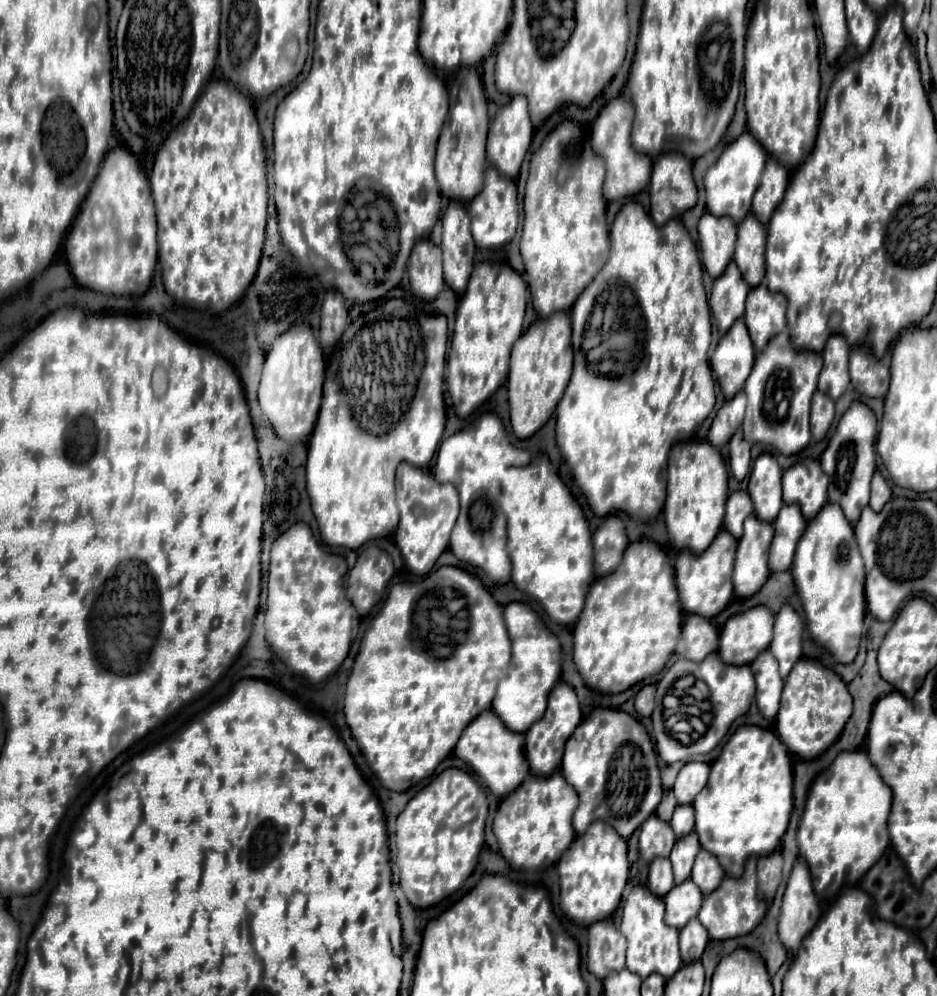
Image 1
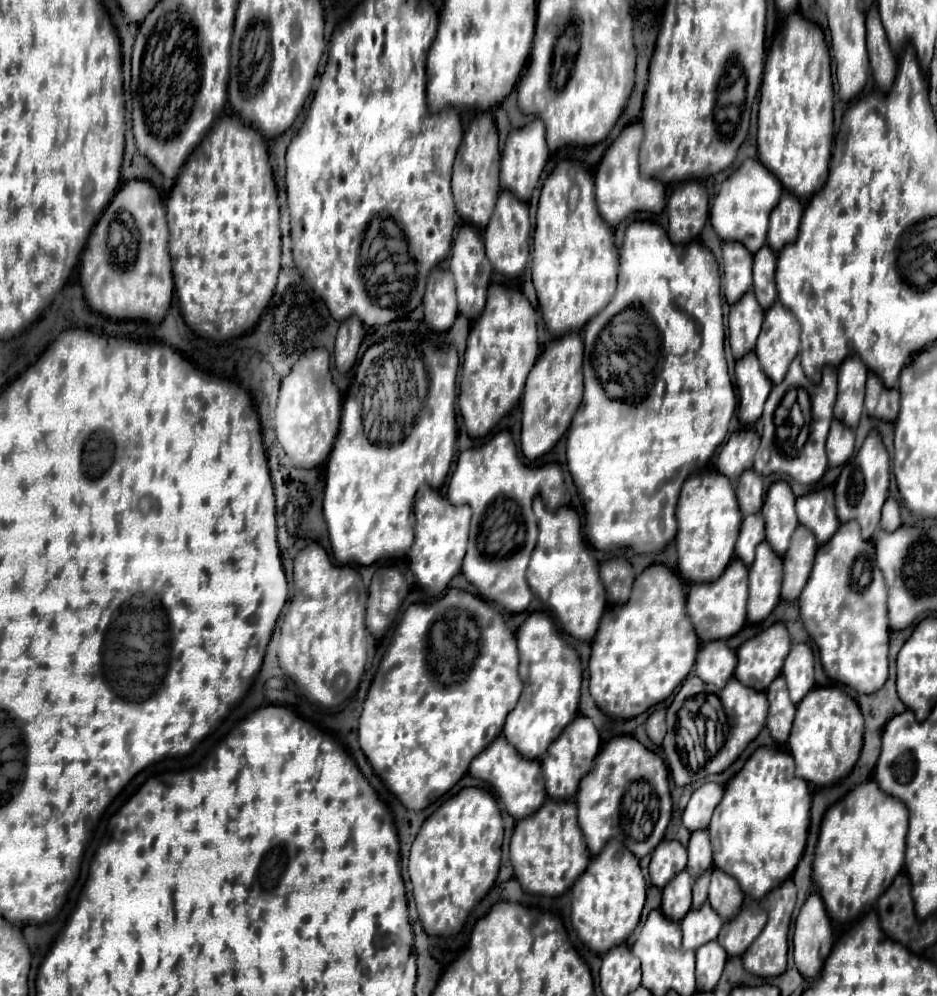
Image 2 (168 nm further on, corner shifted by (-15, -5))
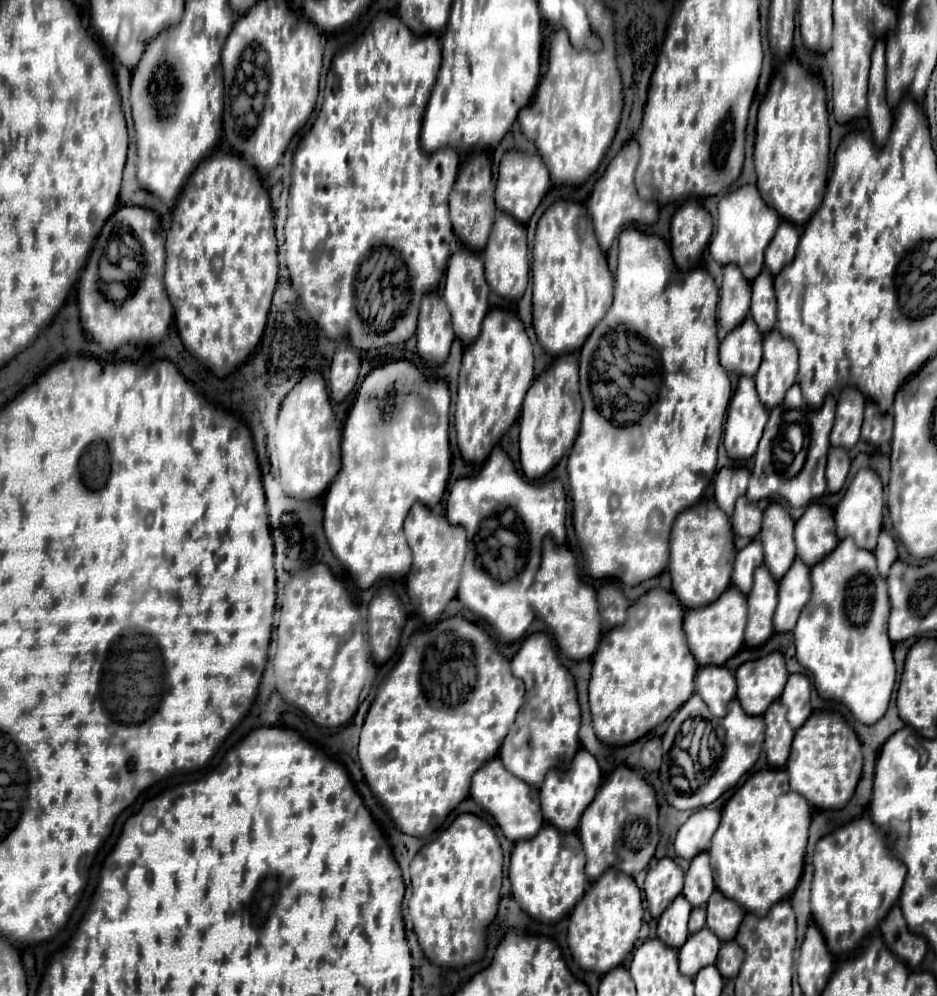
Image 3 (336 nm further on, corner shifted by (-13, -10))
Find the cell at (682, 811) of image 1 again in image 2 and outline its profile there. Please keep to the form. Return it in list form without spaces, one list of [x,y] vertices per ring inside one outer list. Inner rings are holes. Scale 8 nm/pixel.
[[[695,830],[691,832],[689,838],[689,868],[693,876],[699,876],[703,870],[711,868],[711,844],[709,844],[709,834],[707,830]]]

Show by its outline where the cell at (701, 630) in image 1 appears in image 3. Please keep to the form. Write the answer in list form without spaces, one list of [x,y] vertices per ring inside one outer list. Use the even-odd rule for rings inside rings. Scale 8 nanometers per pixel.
[[[701,667],[695,677],[695,689],[715,717],[727,715],[727,703],[735,699],[737,685],[727,667]]]

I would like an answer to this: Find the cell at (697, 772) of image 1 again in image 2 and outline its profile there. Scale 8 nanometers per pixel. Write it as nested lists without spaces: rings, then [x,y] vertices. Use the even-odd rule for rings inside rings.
[[[717,782],[701,784],[693,794],[689,804],[683,810],[683,824],[693,832],[699,828],[707,828],[713,808],[723,798],[723,786]]]

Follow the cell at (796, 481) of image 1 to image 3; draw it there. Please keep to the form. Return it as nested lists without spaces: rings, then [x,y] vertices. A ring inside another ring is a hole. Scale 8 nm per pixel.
[[[809,505],[795,523],[795,543],[797,557],[809,567],[829,555],[839,543],[835,535],[833,511],[823,505]]]

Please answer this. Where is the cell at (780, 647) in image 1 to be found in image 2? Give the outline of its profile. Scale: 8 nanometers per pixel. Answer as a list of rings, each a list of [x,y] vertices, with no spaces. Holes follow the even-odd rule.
[[[799,642],[791,646],[791,654],[783,666],[783,676],[787,680],[791,700],[799,704],[799,700],[815,686],[813,678],[813,650],[809,644]]]

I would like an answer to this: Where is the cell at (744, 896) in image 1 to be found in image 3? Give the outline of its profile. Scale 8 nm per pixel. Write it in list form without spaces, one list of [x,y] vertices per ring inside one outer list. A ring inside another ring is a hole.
[[[737,941],[723,943],[719,957],[717,957],[717,969],[721,971],[721,977],[723,979],[735,979],[737,971],[741,969],[743,957],[745,957],[745,951],[737,945]]]

